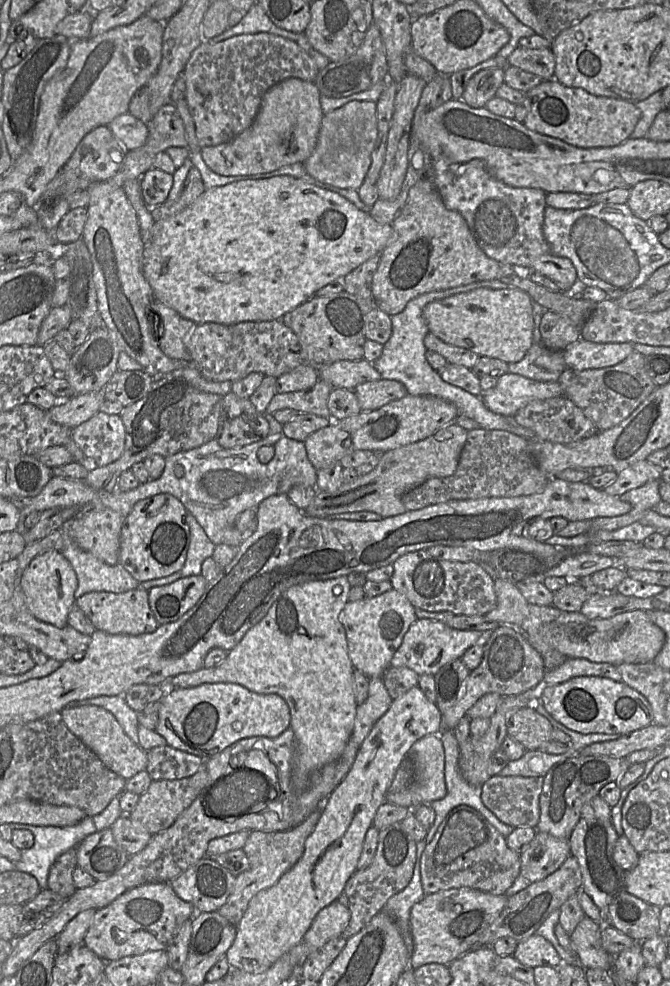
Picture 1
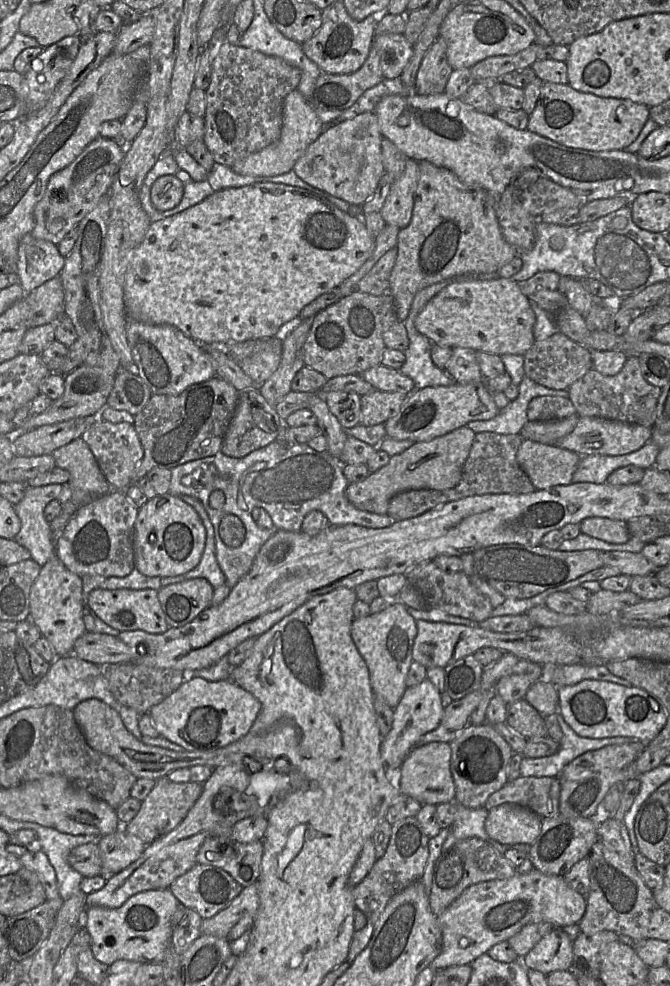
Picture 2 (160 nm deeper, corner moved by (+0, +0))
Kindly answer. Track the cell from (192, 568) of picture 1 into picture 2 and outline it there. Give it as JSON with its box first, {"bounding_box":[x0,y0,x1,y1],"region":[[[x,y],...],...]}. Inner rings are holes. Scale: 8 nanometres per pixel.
{"bounding_box":[178,495,226,589],"region":[[[180,495],[178,497],[194,508],[206,530],[205,547],[201,559],[195,568],[184,574],[184,578],[185,580],[191,580],[194,578],[206,579],[215,589],[225,584],[226,580],[216,559],[213,525],[199,500],[188,495]]]}

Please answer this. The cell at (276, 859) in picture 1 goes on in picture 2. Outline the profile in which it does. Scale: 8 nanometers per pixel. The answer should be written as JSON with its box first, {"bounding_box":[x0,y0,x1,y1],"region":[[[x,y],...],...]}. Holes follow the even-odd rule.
{"bounding_box":[201,884,259,941],"region":[[[256,884],[244,887],[239,895],[223,910],[202,919],[201,934],[213,935],[233,941],[251,930],[259,907]]]}

